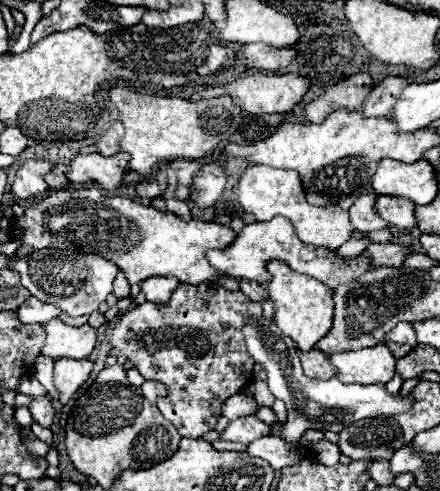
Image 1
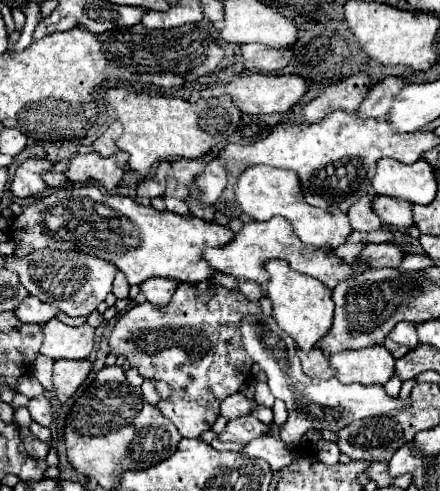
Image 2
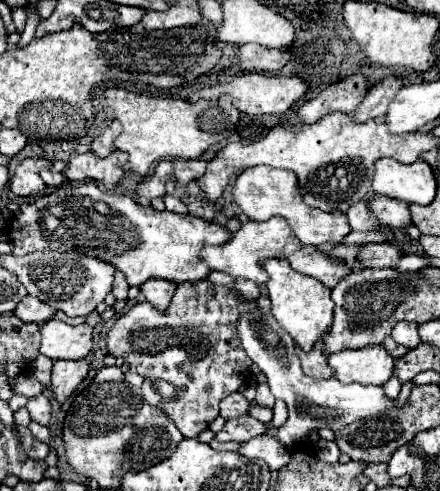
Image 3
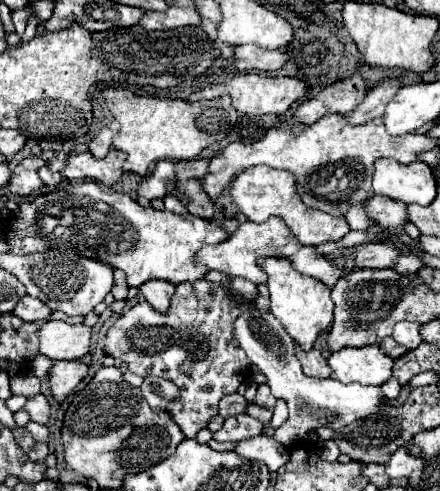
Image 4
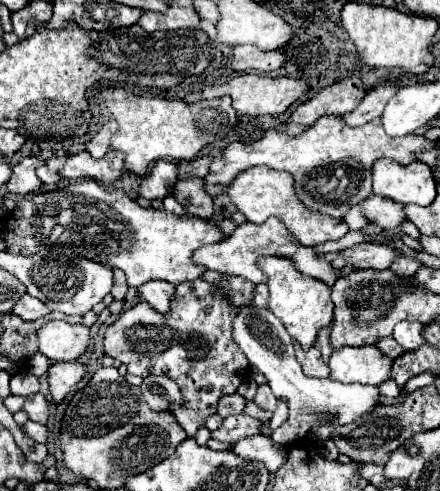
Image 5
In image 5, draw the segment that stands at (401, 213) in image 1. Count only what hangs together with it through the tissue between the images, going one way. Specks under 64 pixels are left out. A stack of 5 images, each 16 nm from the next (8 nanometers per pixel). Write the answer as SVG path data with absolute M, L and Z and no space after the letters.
M368 196L366 200L360 202L362 214L370 224L376 224L384 230L396 228L400 226L400 222L404 220L404 212L402 212L402 204L396 204L392 200L384 200L380 196Z

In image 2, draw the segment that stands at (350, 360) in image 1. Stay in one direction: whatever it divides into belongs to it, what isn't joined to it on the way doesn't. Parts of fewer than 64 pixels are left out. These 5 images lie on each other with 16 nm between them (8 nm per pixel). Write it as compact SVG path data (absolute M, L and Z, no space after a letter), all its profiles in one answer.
M368 346L364 350L344 350L338 354L332 354L330 358L332 368L336 370L336 378L344 384L358 382L358 384L386 384L394 374L394 358L384 346Z

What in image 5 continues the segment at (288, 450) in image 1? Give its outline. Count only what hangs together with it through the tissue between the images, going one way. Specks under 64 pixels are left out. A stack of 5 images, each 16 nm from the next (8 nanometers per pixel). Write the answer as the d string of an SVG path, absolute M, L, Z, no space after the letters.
M264 434L246 436L234 442L230 450L240 458L262 462L270 472L276 472L276 468L284 464L284 448L280 448L280 444L272 442L270 436L264 436Z

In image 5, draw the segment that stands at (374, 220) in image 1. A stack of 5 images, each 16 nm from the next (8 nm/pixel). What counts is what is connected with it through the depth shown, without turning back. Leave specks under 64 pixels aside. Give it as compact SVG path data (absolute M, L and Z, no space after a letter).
M352 206L350 212L344 216L344 222L348 224L350 230L362 230L368 222L364 222L362 218L362 212L360 212L360 206Z

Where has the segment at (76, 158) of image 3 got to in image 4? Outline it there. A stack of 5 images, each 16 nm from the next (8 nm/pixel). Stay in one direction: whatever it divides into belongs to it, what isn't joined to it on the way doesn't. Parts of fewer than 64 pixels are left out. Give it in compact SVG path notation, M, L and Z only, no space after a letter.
M110 150L104 158L94 158L90 152L82 152L68 156L60 174L68 180L94 180L104 186L112 186L122 176L124 162L126 156L118 150Z

